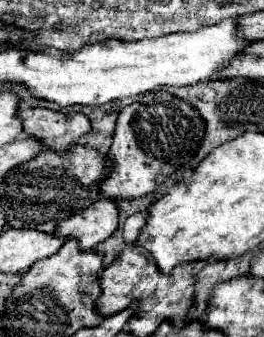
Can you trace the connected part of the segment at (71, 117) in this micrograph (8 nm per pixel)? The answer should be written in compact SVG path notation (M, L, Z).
M31 107L21 111L21 119L29 135L41 139L51 149L57 149L57 153L69 153L77 139L91 131L91 121L83 113Z

